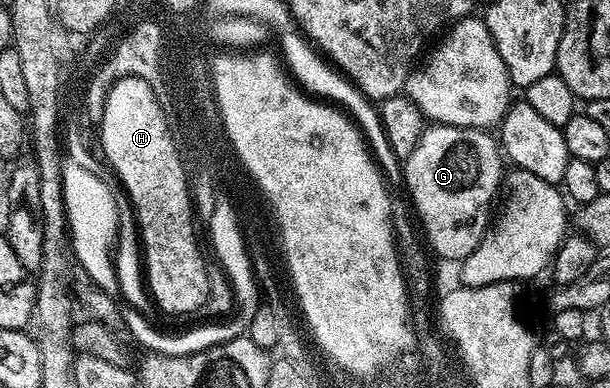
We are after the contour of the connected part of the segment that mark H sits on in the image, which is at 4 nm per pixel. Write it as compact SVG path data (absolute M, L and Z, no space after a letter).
M124 78L115 83L107 94L100 131L100 146L106 153L105 161L110 162L111 168L118 173L119 180L126 185L130 202L134 205L133 213L137 219L141 253L144 255L144 275L150 298L156 303L157 309L162 309L166 314L201 311L209 295L209 278L206 271L207 259L202 256L198 238L194 235L196 213L192 205L192 186L188 181L188 170L185 170L187 167L178 153L178 146L166 122L166 114L144 79Z

